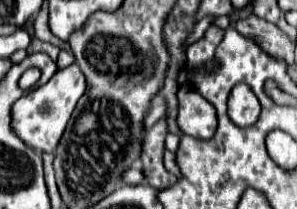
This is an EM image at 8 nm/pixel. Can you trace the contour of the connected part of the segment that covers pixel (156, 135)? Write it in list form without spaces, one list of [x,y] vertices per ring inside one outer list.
[[[161,118],[151,130],[145,132],[143,138],[143,152],[141,152],[141,162],[143,162],[143,176],[145,176],[145,184],[153,186],[157,190],[167,188],[171,184],[175,184],[177,176],[169,174],[163,166],[163,142],[167,136],[167,124]]]

